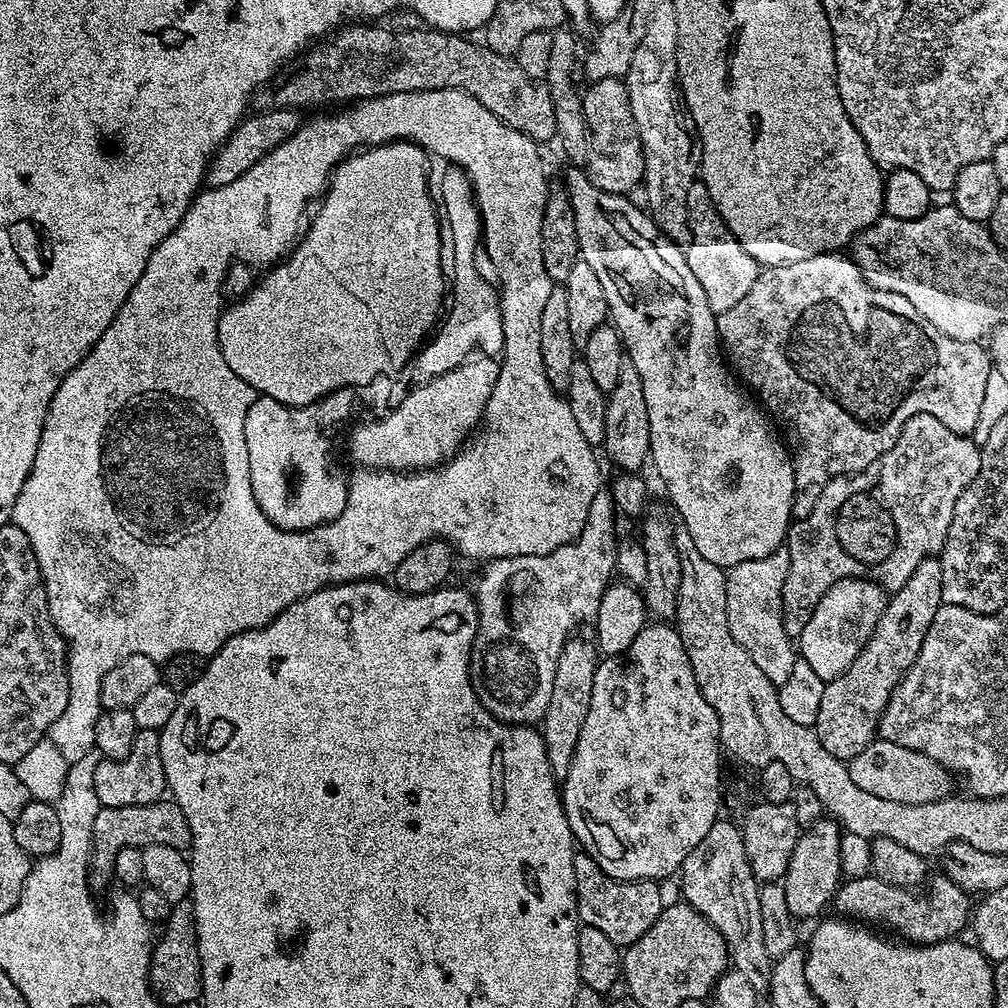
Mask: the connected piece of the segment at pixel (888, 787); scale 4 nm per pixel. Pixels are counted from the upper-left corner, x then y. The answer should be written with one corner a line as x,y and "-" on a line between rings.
877,738
853,760
847,761
847,765
854,786
859,786
869,794
875,794
877,798
886,798
889,802
925,804
935,800
946,800
954,792
953,777
948,769
934,762
932,758
926,758
924,754
906,750
906,746
898,746
898,742
886,742

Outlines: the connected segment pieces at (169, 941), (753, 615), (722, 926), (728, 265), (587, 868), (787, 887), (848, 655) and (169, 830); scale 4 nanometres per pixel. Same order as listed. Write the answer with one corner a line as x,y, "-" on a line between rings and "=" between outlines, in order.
185,898
173,903
168,920
162,926
161,934
152,949
152,962
148,971
148,982
156,999
164,1006
176,1004
183,1006
186,1002
197,1002
201,999
204,983
202,966
196,941
196,915
192,909
191,899
=
781,546
776,551
766,554
766,558
754,558
750,562
735,564
726,572
726,614
730,634
754,658
754,666
770,678
777,686
790,678
794,662
798,658
793,637
786,634
780,598
786,574
790,570
790,558
787,547
=
716,819
714,826
706,830
706,838
690,850
678,870
678,877
684,883
683,899
695,912
701,912
716,927
718,934
722,934
731,967
746,974
757,994
764,994
768,990
770,957
762,943
760,889
744,848
743,831
724,819
=
694,182
690,186
690,194
686,194
686,206
688,207
688,229
692,235
686,245
686,255
690,270
694,270
694,278
702,285
702,291
706,293
706,302
710,302
710,310
714,313
722,313
730,310
750,291
750,286
758,278
762,266
746,250
742,250
739,240
724,225
724,219
716,213
716,207
712,205
710,194
703,182
=
580,850
573,855
574,882
576,883
576,915
585,928
602,930
610,942
617,946
627,946
638,942
650,926
660,917
660,911
666,906
666,900
660,897
661,885
654,880
625,882
615,880
604,873
593,862
588,853
=
819,818
800,833
794,854
782,878
786,906
797,921
819,917
824,907
833,903
836,890
842,883
840,870
840,837
842,829
831,818
=
871,579
839,580
822,594
810,622
798,638
798,652
802,659
825,682
841,676
864,649
878,618
884,613
886,593
879,583
=
164,798
154,804
142,806
122,806
121,808
101,808
94,821
90,868
100,880
112,876
114,858
123,848
145,848
151,844
165,844
181,850
191,849
192,835
186,814
171,799

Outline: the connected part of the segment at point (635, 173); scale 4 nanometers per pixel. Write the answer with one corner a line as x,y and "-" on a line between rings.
607,74
601,75
601,80
596,80
584,92
584,97
578,105
579,111
586,114
586,126
588,127
586,157
586,171
588,181
598,190
603,192
615,192
626,194
630,189
639,185
644,178
644,151
638,134
638,126
634,122
634,114
630,110
630,98
628,97
628,85
623,79

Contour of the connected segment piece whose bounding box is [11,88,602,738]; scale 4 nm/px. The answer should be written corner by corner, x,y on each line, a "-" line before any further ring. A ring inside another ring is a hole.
428,88
428,89
426,89
426,91
425,91
425,92
395,92
395,93
394,93
394,94
386,94
386,95
385,95
385,96
375,96
375,97
374,97
374,98
370,98
370,99
369,99
369,100
361,100
361,101
359,101
359,102
356,102
356,103
353,103
353,104
352,104
352,105
351,105
351,106
344,106
344,107
341,107
341,108
340,108
340,109
339,109
339,110
336,110
336,111
340,111
340,110
341,110
341,112
336,112
336,113
334,113
334,114
333,114
333,116
316,116
316,117
314,117
314,118
313,118
313,120
308,120
308,119
305,119
305,120
304,120
304,121
303,121
303,123
301,123
301,125
300,125
300,127
299,127
299,128
298,128
298,129
297,129
297,131
296,131
296,132
295,132
295,133
293,133
293,135
292,135
292,136
290,136
290,137
288,137
288,138
286,138
286,139
285,139
285,140
284,140
284,141
282,141
282,143
281,143
281,144
280,144
280,145
279,145
279,146
278,146
278,147
276,147
276,148
274,148
274,149
272,149
272,150
270,150
270,151
269,151
269,152
268,152
268,153
266,153
266,154
265,154
265,156
264,156
264,157
263,157
263,158
262,158
262,159
261,159
261,160
260,160
260,161
258,161
258,162
256,162
256,163
254,163
254,165
252,165
252,166
250,166
250,168
249,168
249,169
248,169
248,170
246,170
246,172
245,172
245,173
242,173
242,175
241,175
241,176
240,176
240,177
238,177
238,178
236,178
236,179
235,179
235,180
233,180
233,181
232,181
232,182
230,182
230,183
229,183
229,184
228,184
228,185
222,185
222,186
220,186
220,187
209,187
209,188
208,188
208,189
207,189
207,190
204,190
204,191
201,191
201,192
200,192
200,193
199,193
199,195
197,195
197,197
196,197
196,199
195,199
195,200
193,200
193,201
192,201
192,205
190,205
190,206
189,206
189,208
188,208
188,209
187,209
187,210
186,210
186,214
185,214
185,215
184,215
184,217
183,217
183,218
182,218
182,222
178,222
178,226
177,226
177,227
176,227
176,229
175,229
175,230
174,230
174,231
173,231
173,232
172,232
172,233
170,233
170,234
169,234
169,235
168,235
168,237
166,237
166,238
165,238
165,240
164,240
164,241
162,241
162,242
161,242
161,244
159,244
159,245
158,245
158,246
157,246
157,248
156,248
156,249
154,249
154,251
153,251
153,252
152,252
152,253
151,253
151,254
150,254
150,262
146,262
146,270
145,270
145,271
144,271
144,273
143,273
143,274
142,274
142,278
138,278
138,282
134,282
134,290
130,290
130,294
129,294
129,295
128,295
128,297
127,297
127,298
126,298
126,302
125,302
125,303
124,303
124,304
123,304
123,306
122,306
122,307
120,307
120,309
119,309
119,310
118,310
118,314
117,314
117,315
116,315
116,317
115,317
115,318
114,318
114,322
110,322
110,326
106,326
106,334
102,334
102,338
98,338
98,342
94,342
94,346
93,346
93,347
92,347
92,350
91,350
91,351
90,351
90,352
88,352
88,353
87,353
87,354
86,354
86,358
82,358
82,362
78,362
78,366
74,366
74,370
70,370
70,374
66,374
66,375
65,375
65,376
64,376
64,377
63,377
63,378
62,378
62,382
61,382
61,383
60,383
60,385
59,385
59,386
58,386
58,390
57,390
57,391
56,391
56,393
55,393
55,394
54,394
54,398
53,398
53,399
52,399
52,401
51,401
51,402
50,402
50,406
49,406
49,407
48,407
48,413
47,413
47,414
46,414
46,422
45,422
45,423
44,423
44,425
43,425
43,426
42,426
42,438
41,438
41,439
40,439
40,441
39,441
39,442
38,442
38,454
34,454
34,466
33,466
33,467
32,467
32,469
31,469
31,470
30,470
30,474
29,474
29,475
28,475
28,477
27,477
27,478
26,478
26,482
25,482
25,483
24,483
24,485
23,485
23,486
22,486
22,490
21,490
21,491
20,491
20,493
19,493
19,494
18,494
18,502
14,502
14,510
13,510
13,511
12,511
12,519
11,519
11,523
14,523
14,524
17,524
17,526
18,526
18,527
20,527
20,529
21,529
21,530
22,530
22,534
26,534
26,538
30,538
30,546
31,546
31,547
32,547
32,549
33,549
33,550
34,550
34,558
35,558
35,559
36,559
36,561
37,561
37,562
38,562
38,566
39,566
39,567
40,567
40,573
41,573
41,574
42,574
42,578
43,578
43,579
44,579
44,585
45,585
45,586
46,586
46,594
47,594
47,595
48,595
48,609
49,609
49,610
50,610
50,618
51,618
51,619
52,619
52,621
53,621
53,622
54,622
54,626
55,626
55,627
56,627
56,629
58,629
58,630
59,630
59,632
60,632
60,633
62,633
62,635
63,635
63,636
64,636
64,643
65,643
65,644
67,644
67,646
68,646
68,710
67,710
67,714
65,714
65,715
63,715
63,716
61,716
61,717
60,717
60,722
59,722
59,727
60,727
60,728
61,728
61,729
63,729
63,728
68,728
68,732
69,732
69,734
70,734
70,735
72,735
72,736
85,736
85,738
91,738
91,737
92,737
92,735
93,735
93,734
94,734
94,726
95,726
95,725
96,725
96,720
97,720
97,719
98,719
98,717
100,717
100,714
101,714
101,711
102,711
102,709
101,709
101,707
100,707
100,695
101,695
101,694
102,694
102,680
103,680
103,679
104,679
104,678
106,678
106,674
110,674
110,670
114,670
114,666
118,666
118,662
122,662
122,661
123,661
123,660
125,660
125,659
126,659
126,658
130,658
130,657
131,657
131,656
133,656
133,655
134,655
134,654
142,654
142,655
143,655
143,656
149,656
149,658
150,658
150,659
152,659
152,660
155,660
155,661
157,661
157,662
163,662
163,661
166,661
166,660
168,660
168,659
170,659
170,657
171,657
171,656
177,656
177,655
178,655
178,654
182,654
182,653
183,653
183,652
186,652
186,653
189,653
189,654
191,654
191,655
194,655
194,656
199,656
199,657
201,657
201,658
210,658
210,657
211,657
211,656
212,656
212,655
214,655
214,653
216,653
216,652
217,652
217,650
218,650
218,649
219,649
219,648
220,648
220,647
222,647
222,646
223,646
223,644
224,644
224,643
226,643
226,642
227,642
227,641
228,641
228,640
229,640
229,639
230,639
230,638
234,638
234,637
235,637
235,636
237,636
237,635
238,635
238,634
242,634
242,633
243,633
243,632
249,632
249,631
250,631
250,630
254,630
254,629
255,629
255,628
265,628
265,627
266,627
266,625
267,625
267,624
268,624
268,623
270,623
270,621
271,621
271,620
273,620
273,618
274,618
274,617
275,617
275,616
277,616
277,615
278,615
278,614
282,614
282,610
286,610
286,609
287,609
287,608
288,608
288,607
290,607
290,606
291,606
291,605
292,605
292,604
293,604
293,603
294,603
294,602
298,602
298,601
299,601
299,600
301,600
301,599
302,599
302,598
306,598
306,597
307,597
307,596
309,596
309,595
310,595
310,594
314,594
314,593
315,593
315,592
316,592
316,591
317,591
317,590
319,590
319,588
326,588
326,587
328,587
328,585
329,585
329,584
338,584
338,583
348,583
348,582
350,582
350,581
352,581
352,580
362,580
362,579
379,579
379,578
386,578
386,577
389,577
389,576
390,576
390,575
391,575
391,572
392,572
392,571
393,571
393,570
394,570
394,569
396,569
396,568
397,568
397,566
398,566
398,564
399,564
399,562
402,562
402,560
403,560
403,559
404,559
404,558
406,558
406,555
408,555
408,554
410,554
410,551
412,551
412,550
414,550
414,549
417,549
417,548
418,548
418,546
420,546
420,545
422,545
422,544
424,544
424,543
425,543
425,542
426,542
426,541
430,541
430,540
444,540
444,541
446,541
446,542
447,542
447,543
448,543
448,544
451,544
451,546
452,546
452,547
453,547
453,549
454,549
454,550
455,550
455,551
456,551
456,552
457,552
457,553
459,553
459,555
460,555
460,552
461,552
461,554
462,554
462,555
463,555
463,556
464,556
464,557
466,557
466,558
470,558
470,559
472,559
472,560
480,560
480,561
479,561
479,562
487,562
487,561
490,561
490,560
497,560
497,559
498,559
498,558
502,558
502,557
526,557
526,556
545,556
545,555
546,555
546,554
550,554
550,553
551,553
551,552
553,552
553,550
554,550
554,549
556,549
556,548
557,548
557,547
558,547
558,546
562,546
562,545
563,545
563,544
568,544
568,543
569,543
569,542
571,542
571,540
573,540
573,539
574,539
574,538
575,538
575,536
576,536
576,535
578,535
578,533
579,533
579,532
580,532
580,531
581,531
581,530
583,530
583,529
584,529
584,519
585,519
585,518
586,518
586,514
587,514
587,513
588,513
588,511
589,511
589,510
590,510
590,502
591,502
591,501
592,501
592,499
593,499
593,498
594,498
594,494
595,494
595,493
596,493
596,492
598,492
598,491
601,491
601,488
602,488
602,484
600,484
600,468
599,468
599,466
598,466
598,465
596,465
596,456
595,456
595,454
594,454
594,453
592,453
592,452
595,452
595,451
594,451
594,448
593,448
593,445
591,445
591,444
588,444
588,443
587,443
587,442
586,442
586,438
582,438
582,430
578,430
578,422
574,422
574,414
573,414
573,413
572,413
572,411
571,411
571,410
570,410
570,406
569,406
569,405
568,405
568,401
567,401
567,399
565,399
565,397
564,397
564,396
563,396
563,395
561,395
561,393
560,393
560,392
559,392
559,391
557,391
557,389
555,389
555,388
553,388
553,387
552,387
552,384
551,384
551,383
549,383
549,381
548,381
548,379
547,379
547,378
546,378
546,374
545,374
545,373
544,373
544,367
543,367
543,366
542,366
542,350
541,350
541,349
540,349
540,322
541,322
541,320
542,320
542,306
546,306
546,298
548,298
548,297
549,297
549,296
550,296
550,294
551,294
551,293
552,293
552,289
553,289
553,287
554,287
554,284
553,284
553,281
551,281
551,280
549,280
549,278
548,278
548,276
547,276
547,274
545,274
545,273
544,273
544,267
543,267
543,266
542,266
542,214
543,214
543,213
544,213
544,203
545,203
545,202
546,202
546,198
547,198
547,197
548,197
548,189
549,189
549,187
550,187
550,184
549,184
549,181
548,181
548,182
546,182
546,181
544,181
544,164
543,164
543,162
542,162
542,161
540,161
540,152
539,152
539,150
538,150
538,149
536,149
536,148
539,148
539,147
538,147
538,144
537,144
537,141
534,141
534,140
531,140
531,138
529,138
529,136
527,136
527,135
526,135
526,134
522,134
522,133
521,133
521,132
519,132
519,131
518,131
518,130
514,130
514,129
513,129
513,128
511,128
511,127
510,127
510,126
506,126
506,125
505,125
505,124
503,124
503,123
502,123
502,121
501,121
501,120
499,120
499,119
498,119
498,117
497,117
497,116
495,116
495,115
494,115
494,114
490,114
490,110
486,110
486,106
482,106
482,102
478,102
478,98
474,98
474,97
473,97
473,96
472,96
472,95
471,95
471,94
469,94
469,92
464,92
464,91
462,91
462,89
460,89
460,88
-
394,140
411,140
411,141
412,141
412,143
413,143
413,144
419,144
419,145
420,145
420,147
422,147
422,148
425,148
425,149
426,149
426,151
428,151
428,153
429,153
429,154
431,154
431,155
432,155
432,156
433,156
433,157
436,157
436,156
441,156
441,158
442,158
442,159
444,159
444,160
448,160
448,161
444,161
444,162
447,162
447,163
448,163
448,164
449,164
449,165
452,165
452,166
455,166
455,167
456,167
456,168
457,168
457,169
459,169
459,171
461,171
461,172
463,172
463,173
464,173
464,175
465,175
465,177
466,177
466,180
467,180
467,183
468,183
468,184
469,184
469,185
470,185
470,188
471,188
471,184
472,184
472,188
473,188
473,189
472,189
472,188
471,188
471,191
472,191
472,192
473,192
473,193
474,193
474,199
475,199
475,202
476,202
476,207
477,207
477,209
478,209
478,211
479,211
479,214
480,214
480,222
481,222
481,225
482,225
482,248
483,248
483,251
484,251
484,248
485,248
485,250
486,250
486,251
488,251
488,260
489,260
489,262
490,262
490,263
492,263
492,268
493,268
493,270
494,270
494,271
496,271
496,280
497,280
497,281
496,281
496,280
495,280
495,283
496,283
496,284
497,284
497,285
498,285
498,299
499,299
499,302
500,302
500,317
501,317
501,318
502,318
502,334
503,334
503,335
504,335
504,351
503,351
503,353
502,353
502,355
501,355
501,356
500,356
500,360
501,360
501,368
500,368
500,371
497,371
497,370
496,370
496,369
494,369
494,368
493,368
493,366
492,366
492,364
488,364
488,361
483,361
483,362
482,362
482,363
481,363
481,364
470,364
470,365
469,365
469,366
467,366
467,368
462,368
462,369
461,369
461,370
459,370
459,371
458,371
458,372
453,372
453,373
452,373
452,375
450,375
450,376
445,376
445,377
444,377
444,379
442,379
442,380
437,380
437,382
436,382
436,384
432,384
432,385
431,385
431,387
426,387
426,388
423,388
423,391
420,391
420,392
416,392
416,396
412,396
412,400
408,400
408,401
407,401
407,403
405,403
405,404
404,404
404,405
403,405
403,407
402,407
402,408
400,408
400,410
399,410
399,412
395,412
395,415
393,415
393,416
389,416
389,417
388,417
388,420
384,420
384,422
383,422
383,423
382,423
382,424
377,424
377,425
375,425
375,424
371,424
371,427
366,427
366,428
362,428
362,429
360,429
360,431
356,431
356,435
355,435
355,439
353,439
353,440
352,440
352,452
355,452
355,456
356,456
356,459
357,459
357,460
363,460
363,461
364,461
364,463
368,463
368,464
384,464
384,466
382,466
382,468
378,468
378,470
370,470
370,472
368,472
368,474
366,474
366,476
364,476
364,478
358,478
358,482
356,482
356,490
344,490
344,500
342,500
342,508
340,508
340,512
338,512
338,514
336,514
336,516
332,516
332,518
330,518
330,519
329,519
329,520
326,520
326,521
325,521
325,522
322,522
322,523
321,523
321,524
320,524
320,526
319,526
319,529
320,529
320,536
316,536
316,544
314,544
314,542
312,542
312,540
310,540
310,544
306,544
306,540
304,540
304,536
306,536
306,538
308,538
308,536
309,536
309,534
310,534
310,529
302,529
302,530
301,530
301,531
290,531
290,529
289,529
289,528
286,528
286,526
282,526
282,524
278,524
278,522
274,522
274,520
272,520
272,518
270,518
270,516
268,516
268,512
266,512
266,510
264,510
264,508
262,508
262,504
260,504
260,502
258,502
258,498
256,498
256,492
254,492
254,482
252,482
252,468
250,468
250,457
248,457
248,456
247,456
247,450
246,450
246,439
245,439
245,435
244,435
244,433
243,433
243,426
244,426
244,425
245,425
245,421
246,421
246,414
247,414
247,410
248,410
248,408
247,408
247,406
220,406
220,402
224,402
224,400
218,400
218,398
216,398
216,400
210,400
210,390
208,390
208,388
210,388
210,382
208,382
208,384
204,384
204,380
202,380
202,378
204,378
204,356
212,356
212,343
214,343
214,342
215,342
215,340
216,340
216,331
215,331
215,330
214,330
214,316
220,316
220,313
221,313
221,311
222,311
222,305
223,305
223,304
224,304
224,303
225,303
225,300
224,300
224,296
232,296
232,297
228,297
228,298
236,298
236,297
239,297
239,296
240,296
240,295
241,295
241,294
243,294
243,293
245,293
245,292
247,292
247,291
248,291
248,289
249,289
249,288
251,288
251,287
252,287
252,285
253,285
253,283
254,283
254,281
255,281
255,280
256,280
256,279
257,279
257,277
259,277
259,276
260,276
260,275
261,275
261,272
262,272
262,270
267,270
267,269
269,269
269,268
271,268
271,267
273,267
273,266
275,266
275,265
277,265
277,264
279,264
279,263
280,263
280,261
281,261
281,260
283,260
283,259
285,259
285,257
287,257
287,256
288,256
288,255
289,255
289,253
291,253
291,251
292,251
292,249
293,249
293,248
295,248
295,247
296,247
296,245
297,245
297,243
298,243
298,241
299,241
299,239
300,239
300,237
301,237
301,235
302,235
302,233
303,233
303,232
304,232
304,231
305,231
305,228
306,228
306,217
307,217
307,216
308,216
308,215
309,215
309,212
308,212
308,203
310,203
310,202
311,202
311,200
313,200
313,202
316,202
316,201
319,201
319,200
320,200
320,199
321,199
321,197
323,197
323,195
324,195
324,193
325,193
325,191
326,191
326,189
327,189
327,186
328,186
328,181
329,181
329,179
330,179
330,177
331,177
331,174
332,174
332,169
333,169
333,168
335,168
335,167
336,167
336,165
337,165
337,164
339,164
339,163
340,163
340,161
341,161
341,160
343,160
343,159
345,159
345,157
347,157
347,156
348,156
348,155
349,155
349,154
352,154
352,153
355,153
355,152
356,152
356,151
357,151
357,149
359,149
359,148
360,148
360,147
361,147
361,146
375,146
375,145
378,145
378,144
391,144
391,143
392,143
392,141
394,141
-
235,264
236,264
236,272
231,272
231,268
232,268
232,267
234,267
234,266
235,266
-
246,472
248,472
248,488
240,488
240,476
246,476
-
80,708
84,708
84,716
79,716
79,712
80,712

